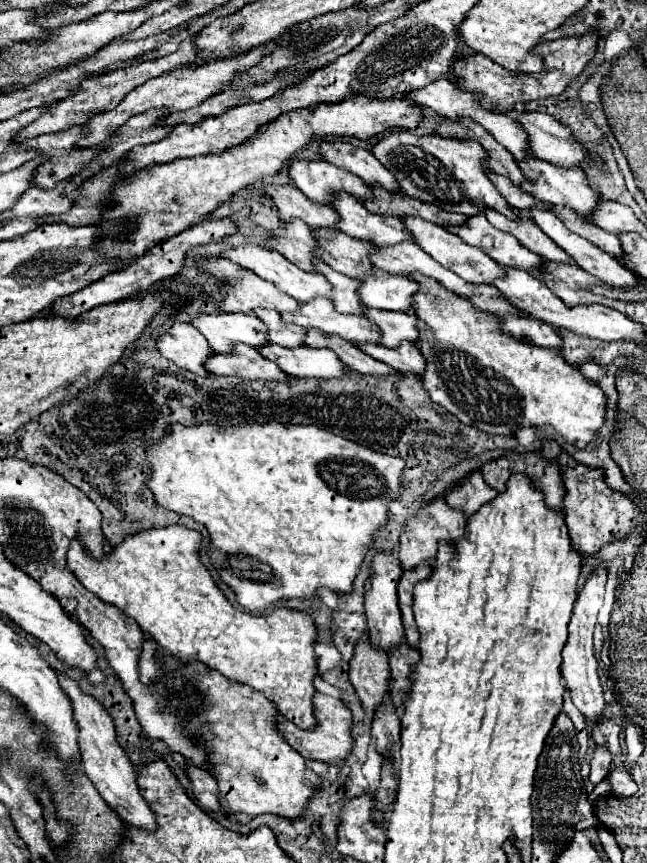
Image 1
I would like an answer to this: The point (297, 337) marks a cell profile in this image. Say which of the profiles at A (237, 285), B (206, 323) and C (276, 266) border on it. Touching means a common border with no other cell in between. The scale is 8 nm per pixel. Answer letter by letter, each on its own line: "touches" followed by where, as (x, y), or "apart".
A: touches (268, 308)
B: touches (266, 325)
C: apart

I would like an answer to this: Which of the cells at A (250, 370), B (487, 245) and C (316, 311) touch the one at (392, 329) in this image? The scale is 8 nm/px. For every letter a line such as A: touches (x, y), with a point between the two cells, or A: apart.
A: apart
B: apart
C: touches (377, 326)

